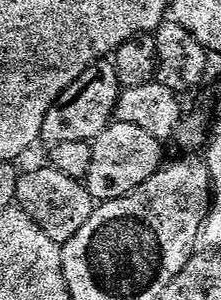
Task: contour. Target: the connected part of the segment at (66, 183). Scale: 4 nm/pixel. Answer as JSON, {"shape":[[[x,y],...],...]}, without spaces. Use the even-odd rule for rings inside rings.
{"shape":[[[40,167],[16,181],[16,205],[26,212],[25,220],[56,247],[68,244],[89,223],[96,208],[94,198],[79,178],[44,174]]]}

